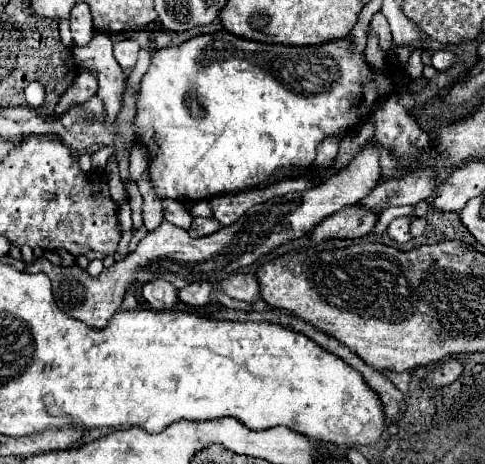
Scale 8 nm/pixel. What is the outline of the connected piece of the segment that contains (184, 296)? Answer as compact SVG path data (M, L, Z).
M191 283L179 291L179 301L191 307L203 307L211 301L211 283Z

